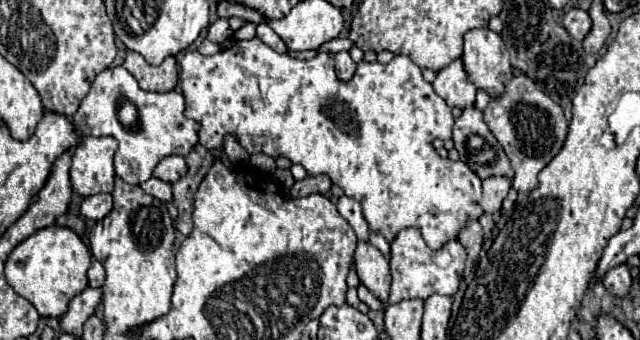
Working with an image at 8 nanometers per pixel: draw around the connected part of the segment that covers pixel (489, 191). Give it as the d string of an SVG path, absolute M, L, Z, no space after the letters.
M487 177L483 181L483 197L481 197L481 207L485 213L495 213L501 209L501 201L511 189L511 179L509 177Z

